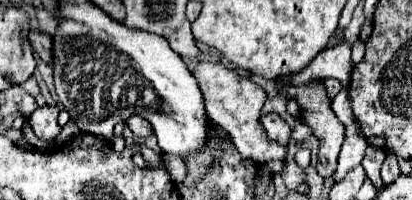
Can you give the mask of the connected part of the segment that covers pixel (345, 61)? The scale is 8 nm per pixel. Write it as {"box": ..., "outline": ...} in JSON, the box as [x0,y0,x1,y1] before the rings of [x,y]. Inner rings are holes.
{"box":[286,41,354,89],"outline":[[[344,41],[342,45],[324,49],[302,73],[288,75],[286,79],[292,81],[294,85],[304,85],[310,79],[324,77],[324,79],[336,79],[344,85],[344,89],[348,89],[352,67],[354,67],[354,63],[350,59],[350,47]]]}

